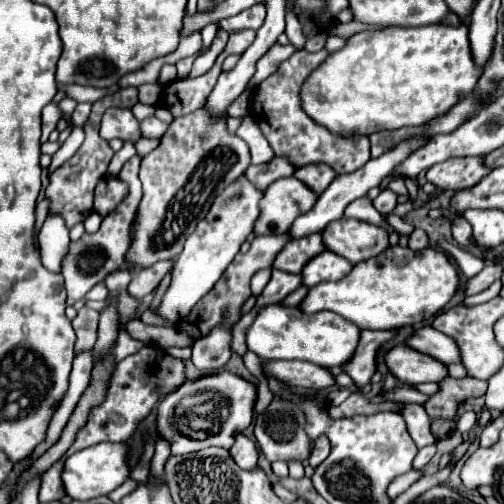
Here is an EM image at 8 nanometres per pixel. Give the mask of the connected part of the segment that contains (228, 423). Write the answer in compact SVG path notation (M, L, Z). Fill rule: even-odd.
M229 370L193 382L187 380L159 404L157 432L171 442L171 454L191 454L209 446L229 450L235 444L235 434L241 434L251 424L255 402L257 386Z

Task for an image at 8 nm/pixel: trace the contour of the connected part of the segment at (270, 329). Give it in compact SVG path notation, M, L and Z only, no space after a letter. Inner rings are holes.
M281 304L263 308L247 330L249 350L253 350L263 360L305 360L325 368L345 366L351 362L351 354L355 354L359 338L359 326L347 322L347 318L339 318L339 314L301 314L299 308L287 308Z

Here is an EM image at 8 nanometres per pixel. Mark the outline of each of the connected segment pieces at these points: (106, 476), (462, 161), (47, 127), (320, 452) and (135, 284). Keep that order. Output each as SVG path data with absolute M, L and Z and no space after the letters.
M113 442L95 444L91 448L85 448L81 452L71 454L65 460L63 474L61 474L67 496L71 496L73 500L91 500L91 498L113 492L129 476L129 466L125 462L125 456L127 456L125 444L113 444Z
M449 158L435 164L427 172L427 180L441 190L457 190L475 186L489 170L481 164L481 158Z
M49 102L43 108L43 134L41 134L41 142L47 142L49 134L55 130L57 122L61 120L61 108L57 102Z
M315 440L315 448L311 452L311 458L309 458L309 464L313 468L317 468L327 456L329 456L331 451L331 445L329 440Z
M167 260L167 262L157 262L155 266L149 266L149 268L143 268L139 270L133 280L129 282L127 286L127 292L133 296L133 298L145 298L149 296L161 282L161 278L171 272L171 266L173 266L173 260Z

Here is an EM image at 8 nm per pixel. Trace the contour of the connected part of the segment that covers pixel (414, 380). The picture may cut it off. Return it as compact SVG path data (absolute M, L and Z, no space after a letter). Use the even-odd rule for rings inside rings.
M405 344L395 346L387 356L389 370L407 386L423 384L423 382L443 382L449 376L447 366L435 360L429 354L411 350Z

